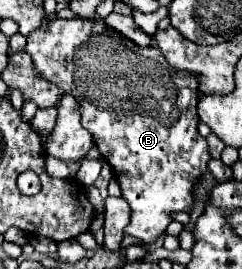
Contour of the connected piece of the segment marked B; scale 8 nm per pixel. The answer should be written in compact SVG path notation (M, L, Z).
M56 18L46 30L38 28L30 32L26 52L34 62L36 76L50 80L62 94L72 94L78 100L82 126L92 134L102 158L112 166L114 178L122 188L122 198L132 208L130 224L124 230L126 234L142 240L144 244L152 244L166 232L174 212L192 212L196 184L206 172L210 172L208 160L212 156L208 152L206 138L202 138L196 128L200 90L182 86L182 78L178 78L188 76L188 72L174 72L158 48L140 48L120 32L114 32L114 28L106 28L102 20Z

